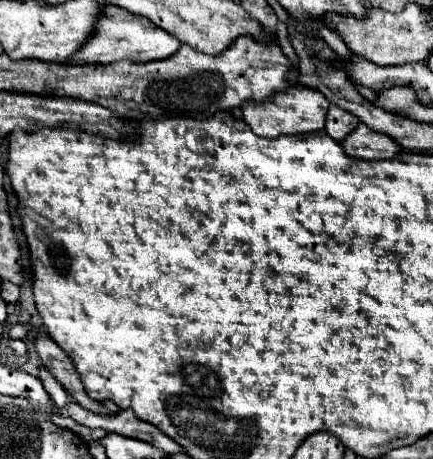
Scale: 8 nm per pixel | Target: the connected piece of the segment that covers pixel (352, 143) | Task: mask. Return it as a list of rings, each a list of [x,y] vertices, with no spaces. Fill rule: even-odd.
[[[359,123],[357,129],[341,141],[341,145],[345,147],[345,153],[349,157],[365,159],[365,161],[389,159],[401,151],[401,147],[393,139],[389,139],[383,133],[371,131],[363,123]]]

